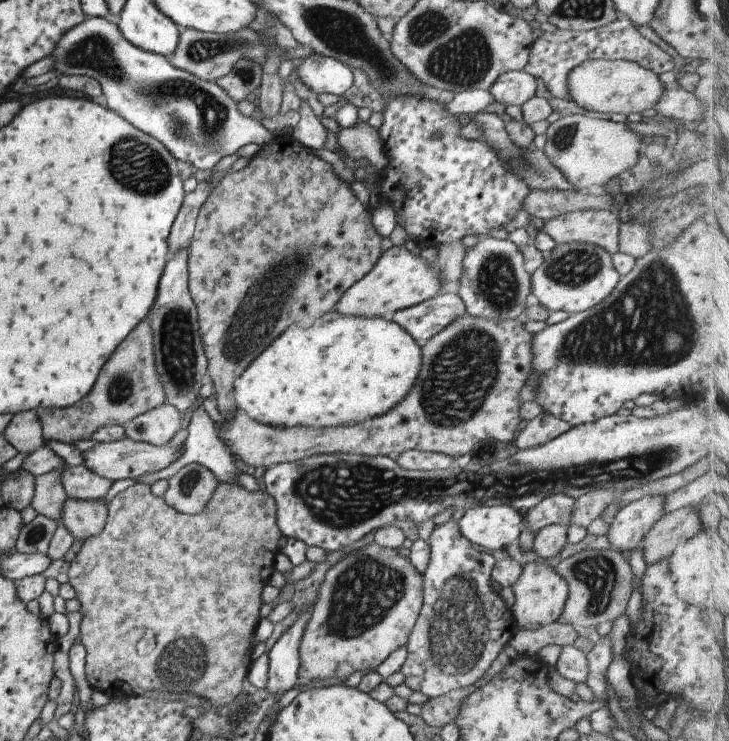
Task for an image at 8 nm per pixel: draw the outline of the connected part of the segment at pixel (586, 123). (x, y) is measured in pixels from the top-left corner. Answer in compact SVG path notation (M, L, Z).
M569 115L551 123L546 133L544 153L578 190L596 191L604 184L632 168L640 158L643 136L637 135L623 122Z

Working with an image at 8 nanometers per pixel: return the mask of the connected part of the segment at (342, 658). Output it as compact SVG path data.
M373 542L364 549L345 556L328 570L300 641L299 678L330 680L349 677L358 670L376 671L376 667L394 650L407 644L407 638L422 608L423 578L422 573L410 562L410 557L402 556L401 550L382 548Z

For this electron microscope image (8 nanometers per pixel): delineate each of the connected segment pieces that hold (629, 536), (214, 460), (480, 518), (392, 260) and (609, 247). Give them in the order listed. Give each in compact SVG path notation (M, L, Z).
M664 495L645 496L619 510L611 522L607 534L612 548L620 553L626 552L626 550L634 551L641 544L643 538L648 534L652 526L658 522L658 519L666 514L663 510L664 499Z
M201 405L197 409L192 407L191 410L192 411L190 412L190 414L192 412L193 414L189 419L188 426L186 427L188 436L186 437L186 441L184 444L185 450L183 454L162 470L156 471L154 473L150 472L146 474L140 474L140 476L137 476L138 482L152 486L156 481L160 479L165 479L167 477L170 478L171 476L176 474L176 472L178 472L180 468L184 467L187 464L198 463L206 466L208 470L211 470L216 475L218 482L228 483L229 485L238 485L237 481L235 480L235 476L241 472L239 472L234 465L234 461L236 460L236 458L232 456L232 454L229 452L229 449L221 441L221 438L217 433L218 427L216 426L216 423L212 421L212 419L210 419L210 416L206 413L203 405Z
M483 502L468 509L457 523L468 542L486 550L517 543L522 530L521 512L509 506L489 507Z
M391 247L378 257L375 266L368 271L368 274L344 291L333 310L346 316L392 320L396 311L407 309L436 296L444 285L444 279L441 278L444 271L447 271L447 265L443 261L435 268L428 268L426 262L413 248Z
M596 209L574 211L565 215L545 221L543 232L553 238L556 244L562 243L590 243L603 248L610 254L619 250L619 228L622 223L618 219L618 214L610 209Z

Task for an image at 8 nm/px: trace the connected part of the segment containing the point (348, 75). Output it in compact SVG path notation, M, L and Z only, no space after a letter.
M312 51L295 66L294 73L299 82L306 84L312 92L344 94L353 83L353 70L347 64L334 57L327 57Z

